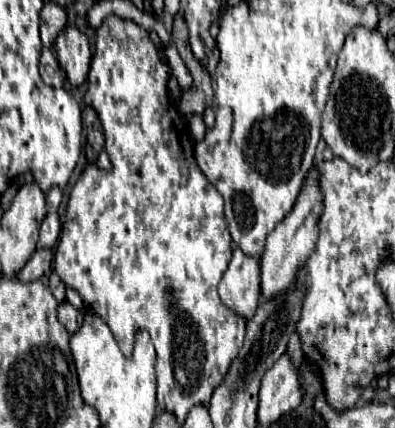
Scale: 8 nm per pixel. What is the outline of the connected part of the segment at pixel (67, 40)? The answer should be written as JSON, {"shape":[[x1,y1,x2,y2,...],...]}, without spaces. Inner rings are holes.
{"shape":[[69,24,57,36,55,50,57,50,59,64,67,74,67,80,73,86,83,84,91,66,91,48,87,36,75,24]]}

